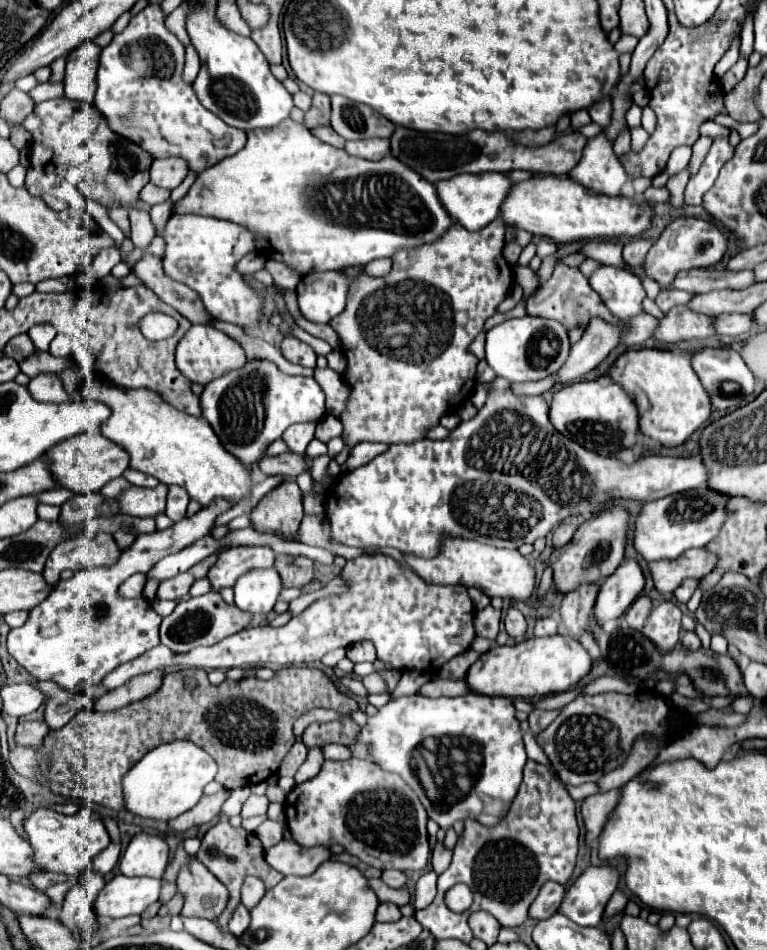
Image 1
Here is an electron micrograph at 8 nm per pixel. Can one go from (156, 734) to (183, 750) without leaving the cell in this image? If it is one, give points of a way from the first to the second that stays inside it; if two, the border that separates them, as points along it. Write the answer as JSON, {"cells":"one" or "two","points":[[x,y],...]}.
{"cells":"two","points":[[132,766],[137,761],[140,761],[149,751],[163,743],[187,740],[209,753],[215,760],[215,763],[217,763],[218,770]]}

